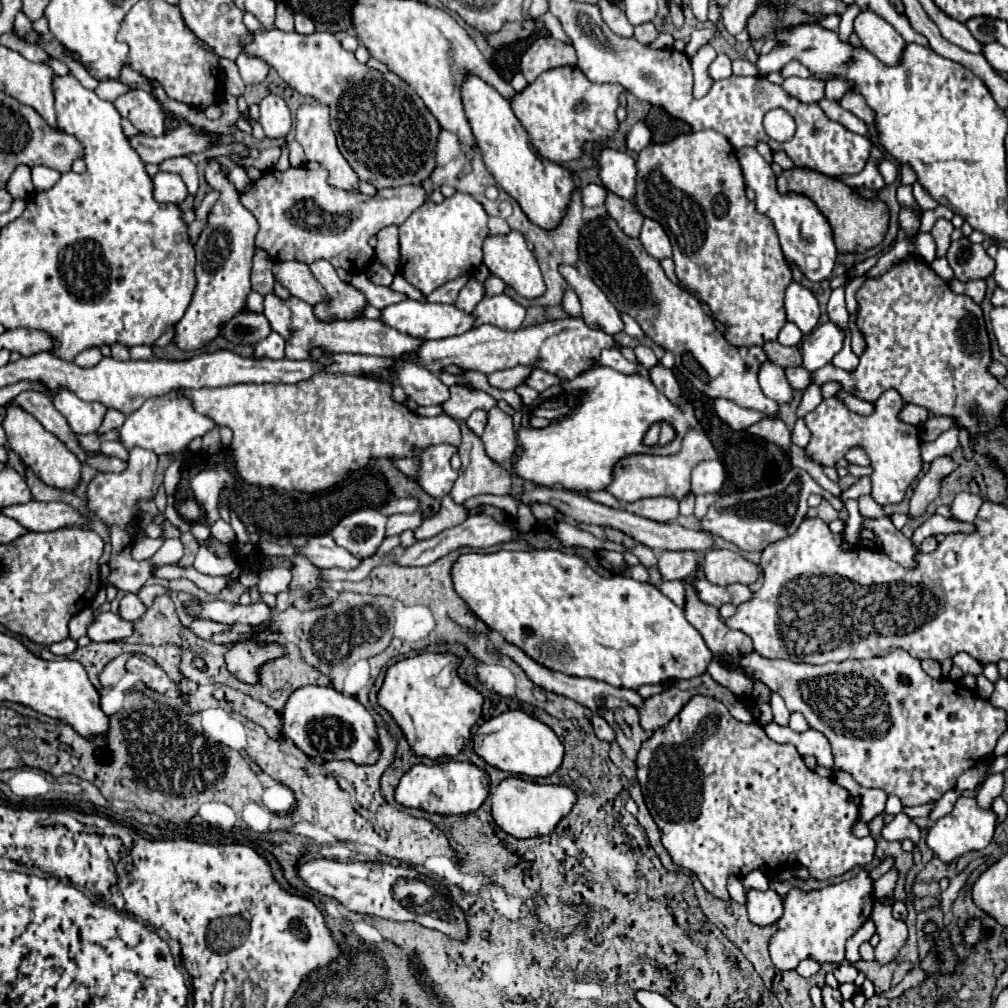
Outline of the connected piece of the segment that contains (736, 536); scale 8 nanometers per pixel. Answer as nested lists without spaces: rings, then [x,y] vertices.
[[[791,468],[785,478],[773,486],[765,486],[759,490],[733,492],[721,496],[717,502],[709,506],[707,516],[701,520],[703,530],[735,544],[747,552],[763,552],[769,544],[791,536],[807,514],[807,498],[809,494],[823,494],[823,488],[801,468]]]

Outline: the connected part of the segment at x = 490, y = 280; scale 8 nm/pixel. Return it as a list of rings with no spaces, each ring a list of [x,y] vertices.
[[[493,274],[487,276],[483,286],[485,286],[485,296],[497,296],[497,294],[501,294],[505,290],[505,282],[501,278],[493,276]]]

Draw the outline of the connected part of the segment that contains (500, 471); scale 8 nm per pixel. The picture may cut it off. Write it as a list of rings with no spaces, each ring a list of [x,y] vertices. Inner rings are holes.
[[[459,424],[463,440],[459,446],[461,456],[461,470],[459,478],[453,484],[451,496],[457,504],[463,504],[465,500],[479,496],[479,494],[509,494],[511,492],[511,476],[509,472],[495,464],[481,444],[481,438],[469,432],[467,424]]]

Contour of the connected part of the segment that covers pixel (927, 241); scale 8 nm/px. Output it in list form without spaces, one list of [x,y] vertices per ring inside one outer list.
[[[921,232],[915,240],[915,252],[917,256],[921,256],[921,260],[925,260],[925,264],[931,264],[935,260],[935,240],[929,232]]]

